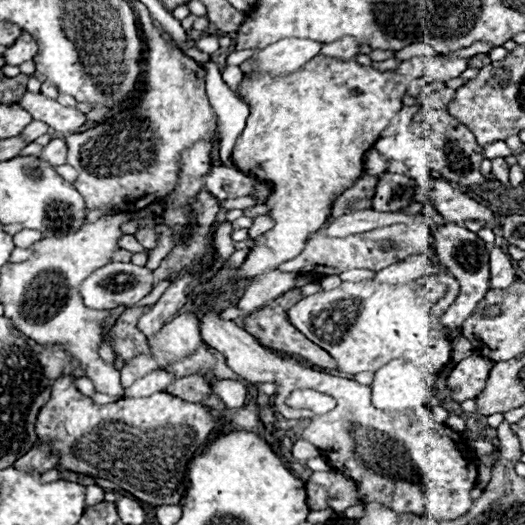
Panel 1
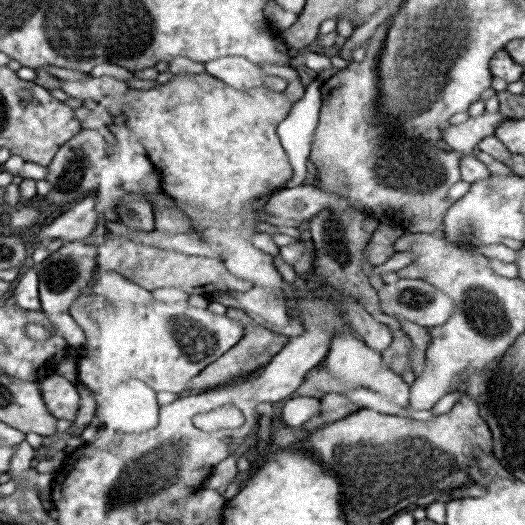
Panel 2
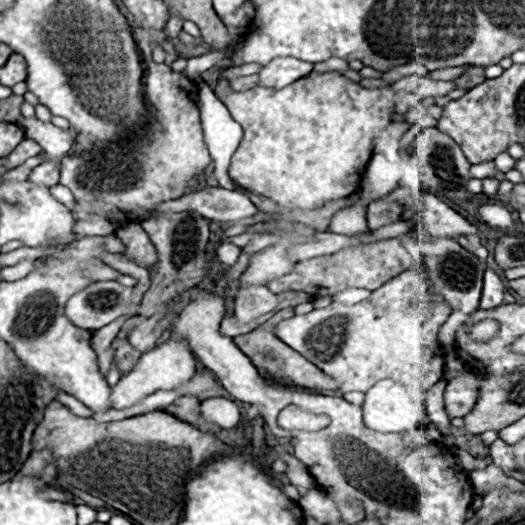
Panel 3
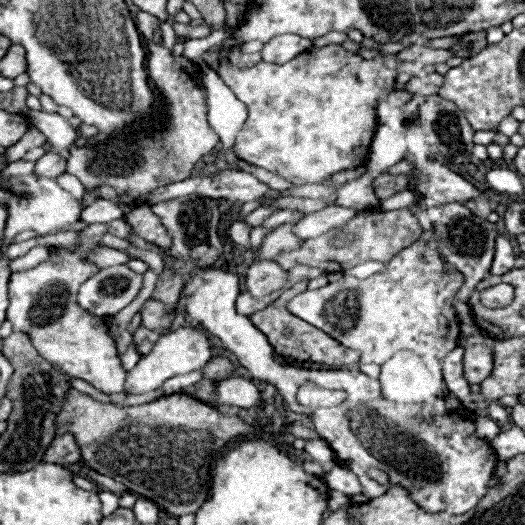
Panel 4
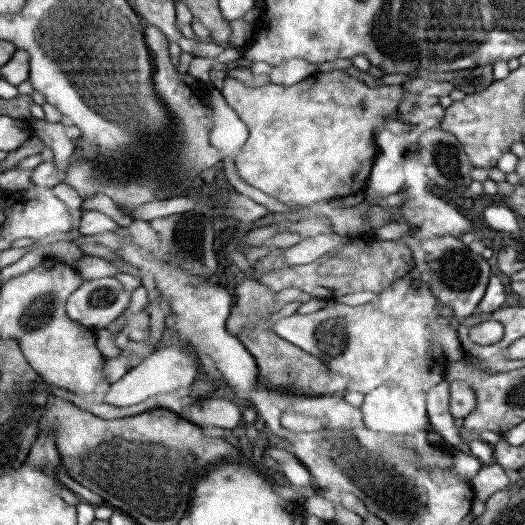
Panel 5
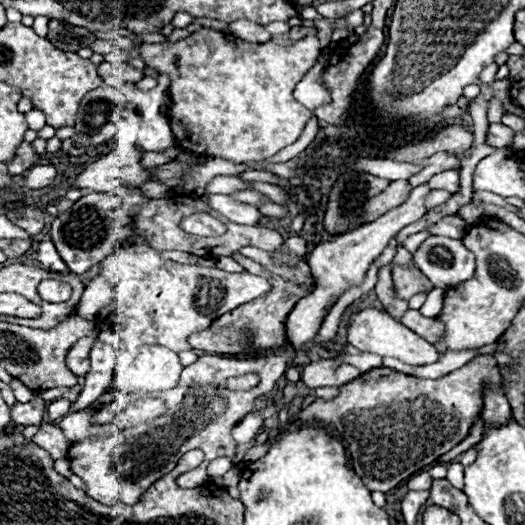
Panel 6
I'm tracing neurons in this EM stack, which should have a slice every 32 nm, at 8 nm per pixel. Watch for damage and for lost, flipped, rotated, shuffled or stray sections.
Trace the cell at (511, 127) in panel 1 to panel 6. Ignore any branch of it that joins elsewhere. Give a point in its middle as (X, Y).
(55, 81)

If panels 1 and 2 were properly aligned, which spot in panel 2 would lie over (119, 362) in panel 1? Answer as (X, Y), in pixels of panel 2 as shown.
(409, 379)

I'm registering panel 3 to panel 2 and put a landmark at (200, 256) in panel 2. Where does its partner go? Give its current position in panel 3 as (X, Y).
(320, 256)

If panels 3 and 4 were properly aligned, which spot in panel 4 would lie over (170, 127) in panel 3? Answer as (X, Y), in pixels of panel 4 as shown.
(174, 109)

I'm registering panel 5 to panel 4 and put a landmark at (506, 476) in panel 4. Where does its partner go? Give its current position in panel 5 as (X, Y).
(483, 513)

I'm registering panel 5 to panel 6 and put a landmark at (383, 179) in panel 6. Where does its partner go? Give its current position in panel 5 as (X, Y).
(158, 220)

